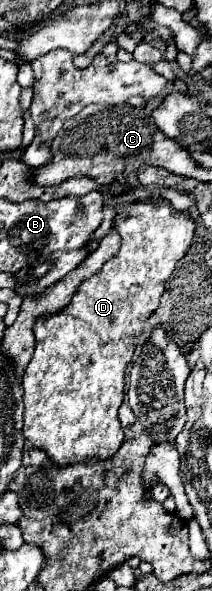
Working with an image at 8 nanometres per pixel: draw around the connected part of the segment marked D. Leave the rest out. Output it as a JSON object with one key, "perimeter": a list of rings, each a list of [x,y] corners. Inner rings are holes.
{"perimeter":[[[140,201],[124,207],[114,217],[114,227],[122,237],[122,247],[94,277],[86,279],[72,303],[58,315],[42,317],[34,325],[36,351],[24,375],[24,449],[42,449],[56,467],[98,459],[110,459],[124,441],[124,431],[118,421],[118,409],[124,399],[124,377],[132,363],[144,321],[156,311],[164,293],[166,281],[172,277],[176,263],[186,255],[192,245],[196,223],[190,213],[176,211],[170,203]]]}

